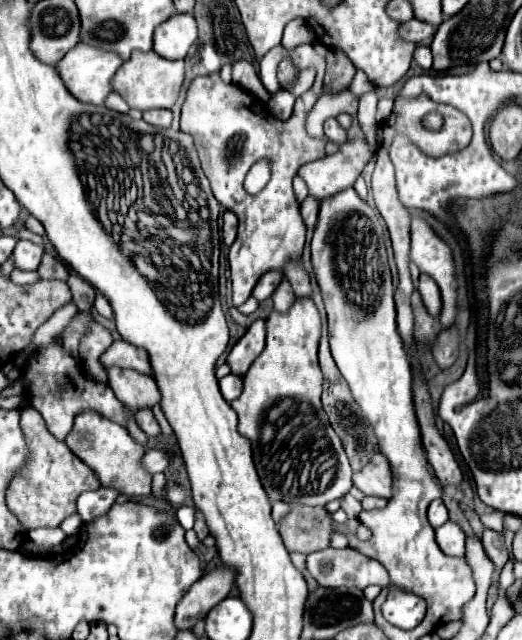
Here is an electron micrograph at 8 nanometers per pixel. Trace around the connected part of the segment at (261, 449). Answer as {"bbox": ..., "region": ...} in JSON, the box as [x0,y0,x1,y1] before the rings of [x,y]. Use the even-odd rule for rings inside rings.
{"bbox":[232,297,352,505],"region":[[[312,297],[296,299],[286,313],[274,309],[266,319],[266,347],[244,375],[242,395],[232,401],[232,409],[238,413],[238,431],[252,443],[258,477],[272,501],[326,505],[328,501],[342,499],[352,487],[352,469],[346,451],[320,403],[322,371],[318,365],[318,341],[320,313]]]}

